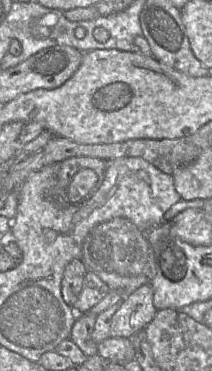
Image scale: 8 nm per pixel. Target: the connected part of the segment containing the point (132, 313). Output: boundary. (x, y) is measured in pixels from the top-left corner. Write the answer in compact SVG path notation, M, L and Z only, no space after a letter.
M147 283L122 299L111 318L110 337L129 338L145 329L158 311L153 305L153 295L152 286Z

